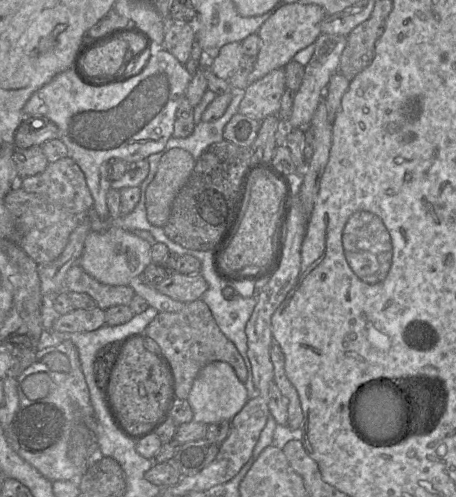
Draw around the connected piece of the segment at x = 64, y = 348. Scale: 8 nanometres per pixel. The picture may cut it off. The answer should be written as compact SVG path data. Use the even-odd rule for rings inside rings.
M71 341L54 346L41 347L35 361L17 378L19 407L8 428L6 438L13 450L51 481L81 479L87 468L75 465L68 457L68 447L74 428L84 424L95 434L95 412L81 368L79 353ZM44 372L50 378L50 391L41 399L30 400L23 392L22 384L31 374Z

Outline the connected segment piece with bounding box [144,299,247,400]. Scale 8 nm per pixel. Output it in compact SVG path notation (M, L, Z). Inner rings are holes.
M202 300L186 303L178 312L159 312L144 330L161 348L170 362L176 380L176 396L188 398L200 370L214 361L229 363L245 384L247 369L236 346L221 332L208 306Z

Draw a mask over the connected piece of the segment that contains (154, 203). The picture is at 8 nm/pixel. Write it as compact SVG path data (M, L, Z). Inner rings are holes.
M172 148L160 159L157 172L145 192L145 207L149 223L163 228L173 201L190 177L196 160L181 148Z

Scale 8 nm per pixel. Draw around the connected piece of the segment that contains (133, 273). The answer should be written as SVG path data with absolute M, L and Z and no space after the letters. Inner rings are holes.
M110 227L104 232L90 231L84 243L84 249L78 265L98 282L112 286L127 286L129 282L140 276L145 268L152 263L151 245L134 233L119 227Z

